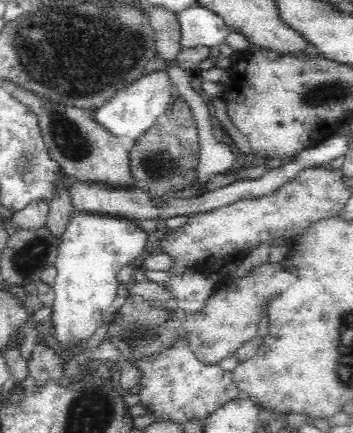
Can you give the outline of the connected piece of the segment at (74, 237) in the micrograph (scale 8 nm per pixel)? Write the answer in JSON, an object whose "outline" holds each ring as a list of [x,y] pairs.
{"outline":[[[72,210],[65,232],[60,236],[58,258],[54,267],[57,277],[52,285],[55,299],[52,304],[52,321],[54,333],[63,348],[71,347],[75,341],[86,341],[93,336],[100,326],[111,303],[117,297],[117,273],[125,266],[140,262],[143,247],[147,244],[149,233],[139,225],[137,218],[129,218],[125,214],[109,214],[107,212],[76,211]]]}

